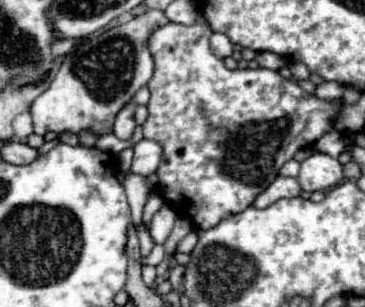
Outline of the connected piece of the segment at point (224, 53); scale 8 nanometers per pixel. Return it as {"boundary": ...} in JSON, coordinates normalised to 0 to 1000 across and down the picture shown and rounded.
{"boundary":[[[578,111],[578,163],[595,189],[622,189],[638,169],[638,143],[616,111]]]}

